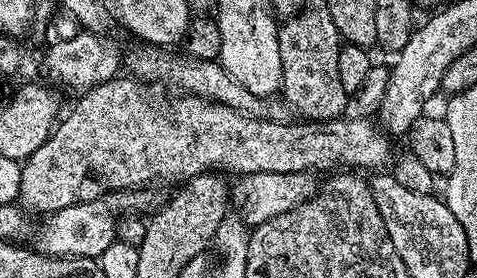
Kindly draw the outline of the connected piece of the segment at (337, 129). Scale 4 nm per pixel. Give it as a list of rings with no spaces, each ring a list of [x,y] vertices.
[[[123,78],[110,79],[82,92],[76,98],[79,100],[76,101],[75,108],[68,115],[66,112],[56,122],[45,145],[41,145],[41,149],[37,149],[28,159],[22,160],[21,189],[17,202],[24,211],[50,213],[57,209],[69,209],[69,205],[92,203],[95,199],[102,199],[117,191],[146,188],[149,185],[147,183],[161,175],[179,175],[182,171],[191,173],[196,168],[203,173],[214,169],[231,177],[252,175],[262,171],[331,173],[342,167],[379,169],[383,167],[381,165],[387,158],[388,160],[392,158],[392,140],[371,117],[275,123],[274,118],[255,119],[251,115],[242,115],[239,111],[229,109],[211,99],[203,99],[200,95],[190,93],[175,93],[175,96],[166,103],[161,96],[150,95],[138,78]]]

